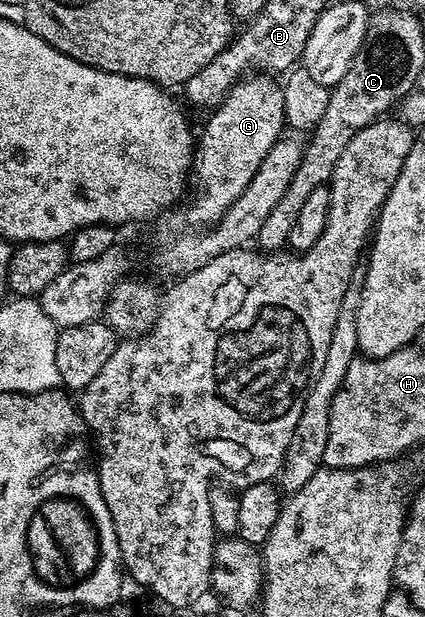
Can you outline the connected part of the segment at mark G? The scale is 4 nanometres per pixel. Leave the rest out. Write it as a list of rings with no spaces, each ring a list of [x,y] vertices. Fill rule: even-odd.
[[[259,74],[256,80],[248,79],[240,82],[229,90],[223,103],[210,113],[207,125],[203,128],[203,136],[197,140],[197,155],[193,161],[193,188],[195,193],[191,196],[191,205],[187,208],[187,220],[191,226],[214,226],[219,223],[224,214],[229,210],[241,194],[245,194],[245,186],[253,182],[253,174],[265,162],[265,154],[273,150],[273,146],[284,135],[286,112],[285,98],[283,97],[283,84],[274,84],[272,77],[267,74]]]

